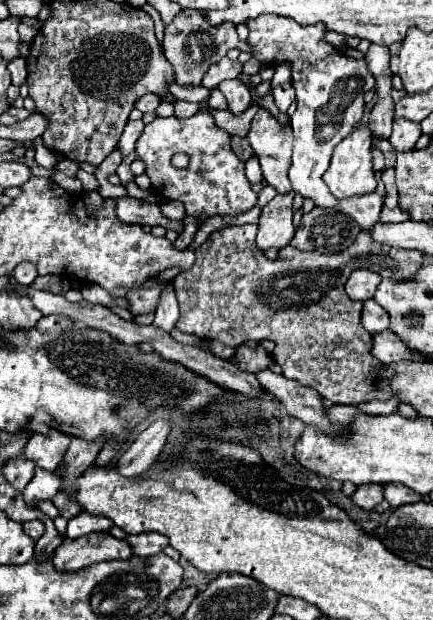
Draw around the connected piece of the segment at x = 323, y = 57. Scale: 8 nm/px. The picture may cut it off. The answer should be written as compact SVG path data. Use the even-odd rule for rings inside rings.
M259 16L247 22L249 44L253 56L265 64L275 66L281 62L291 62L293 66L293 88L297 90L297 110L291 116L291 126L295 134L293 158L289 166L289 180L293 192L309 198L319 208L333 208L351 216L363 230L373 228L379 220L383 206L383 196L377 192L365 196L353 196L349 200L337 200L329 188L323 184L323 174L329 168L329 160L337 142L347 136L361 120L365 110L365 92L375 90L375 78L367 68L365 60L353 60L341 56L331 44L323 40L323 26L301 26L295 20L281 16Z

